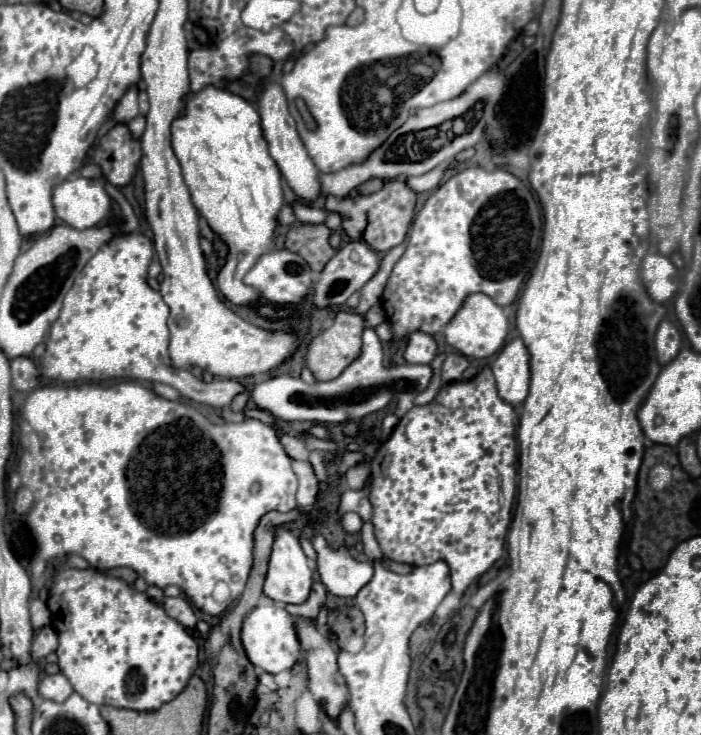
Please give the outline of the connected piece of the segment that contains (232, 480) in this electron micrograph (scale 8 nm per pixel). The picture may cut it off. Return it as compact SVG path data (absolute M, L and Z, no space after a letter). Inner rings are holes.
M126 380L126 382L118 382L110 386L92 384L92 382L84 382L76 386L48 384L28 394L22 408L22 416L40 436L42 448L44 448L44 462L46 462L42 486L36 492L36 502L26 514L26 524L32 530L32 536L36 540L38 556L44 560L52 560L66 554L80 554L90 566L100 570L128 566L136 570L140 578L144 578L148 584L154 584L158 588L166 588L168 584L180 586L186 592L186 596L192 600L192 604L204 614L218 616L244 592L248 574L252 570L252 534L256 530L256 522L260 522L260 518L272 510L290 512L292 508L296 508L298 478L292 470L292 458L286 454L276 432L270 426L262 424L260 420L246 418L244 422L238 422L238 424L214 424L206 416L202 416L196 408L184 402L166 400L134 380ZM254 484L258 484L258 492L252 490Z

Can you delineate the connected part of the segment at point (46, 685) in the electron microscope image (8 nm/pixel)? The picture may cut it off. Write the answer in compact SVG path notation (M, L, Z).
M58 672L58 674L44 676L38 692L40 692L42 698L48 698L48 700L54 700L54 702L64 702L74 692L74 688L68 682L68 678Z

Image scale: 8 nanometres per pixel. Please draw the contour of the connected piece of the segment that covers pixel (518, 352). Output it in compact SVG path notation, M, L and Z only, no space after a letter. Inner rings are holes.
M520 338L502 348L502 352L492 364L492 374L496 378L498 396L514 408L522 406L528 396L530 368L528 350Z

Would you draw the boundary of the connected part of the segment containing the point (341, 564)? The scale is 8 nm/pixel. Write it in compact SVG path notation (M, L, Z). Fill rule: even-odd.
M316 536L318 574L326 590L338 598L354 598L358 590L370 582L374 568L370 562L352 558L346 546L332 548L324 536Z

